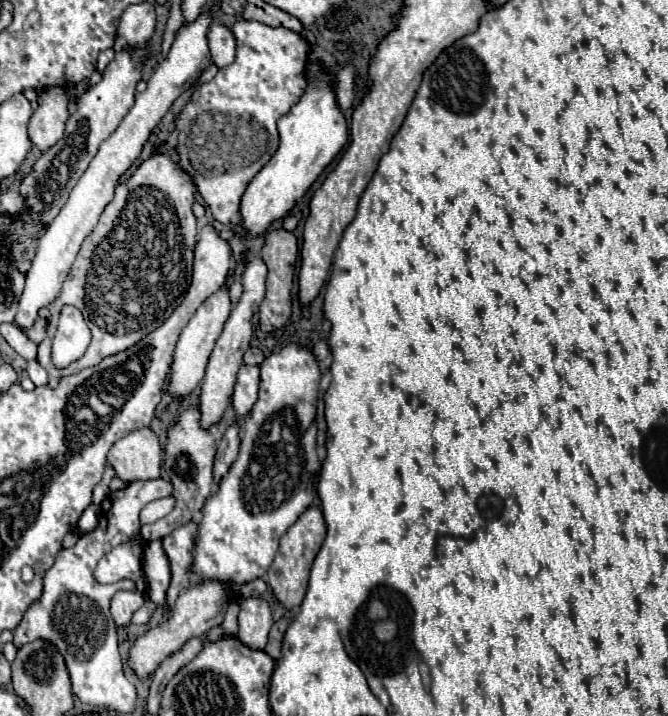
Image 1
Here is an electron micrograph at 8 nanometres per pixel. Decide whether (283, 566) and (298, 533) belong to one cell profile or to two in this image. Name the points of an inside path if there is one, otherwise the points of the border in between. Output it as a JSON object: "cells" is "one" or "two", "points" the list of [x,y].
{"cells":"one","points":[[290,561]]}

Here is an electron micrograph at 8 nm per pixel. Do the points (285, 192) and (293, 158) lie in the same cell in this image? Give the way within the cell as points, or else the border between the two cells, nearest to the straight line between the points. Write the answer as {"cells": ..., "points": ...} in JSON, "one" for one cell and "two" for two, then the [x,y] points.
{"cells":"one","points":[[287,169]]}

